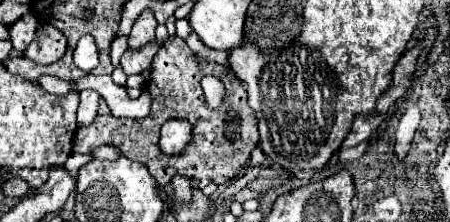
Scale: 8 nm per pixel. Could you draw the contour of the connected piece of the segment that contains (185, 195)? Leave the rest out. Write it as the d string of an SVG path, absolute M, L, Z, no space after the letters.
M175 175L171 183L173 183L173 189L175 189L175 197L179 201L189 201L191 199L191 187L189 187L189 181L185 177Z

